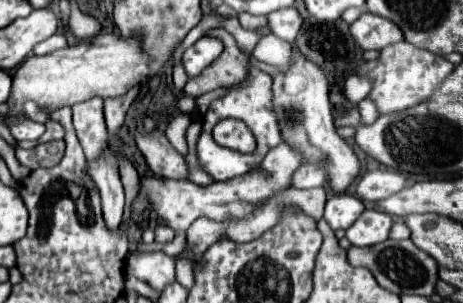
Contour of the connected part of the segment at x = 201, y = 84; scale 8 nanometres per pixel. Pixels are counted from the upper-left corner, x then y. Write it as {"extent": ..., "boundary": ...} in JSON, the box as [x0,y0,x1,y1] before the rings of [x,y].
{"extent":[184,28,250,98],"boundary":[[[216,28],[209,30],[205,35],[220,38],[224,44],[224,51],[198,78],[188,80],[188,84],[184,86],[184,92],[188,92],[194,98],[228,84],[240,84],[248,74],[250,64],[248,54],[238,48],[234,36],[226,30]]]}

